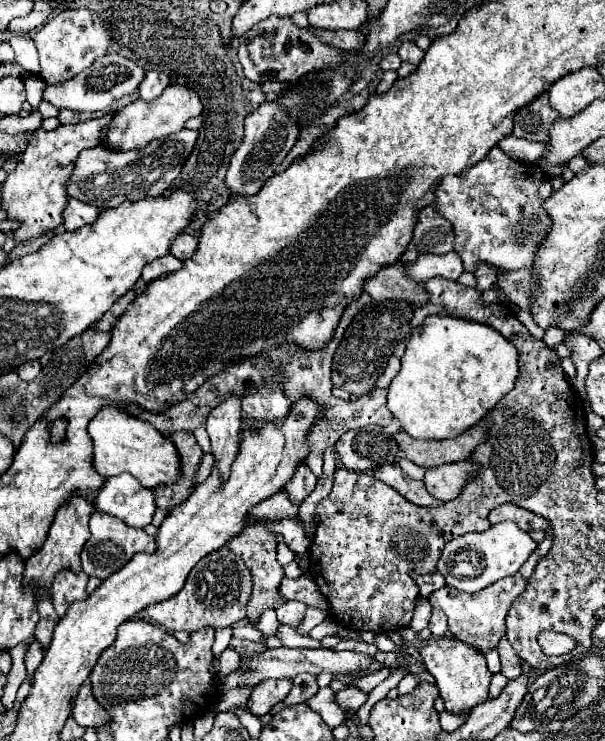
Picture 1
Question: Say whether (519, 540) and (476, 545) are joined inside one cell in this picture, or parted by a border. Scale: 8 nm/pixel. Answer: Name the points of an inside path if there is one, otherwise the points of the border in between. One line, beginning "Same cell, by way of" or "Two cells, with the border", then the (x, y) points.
Same cell, by way of (501, 545)

